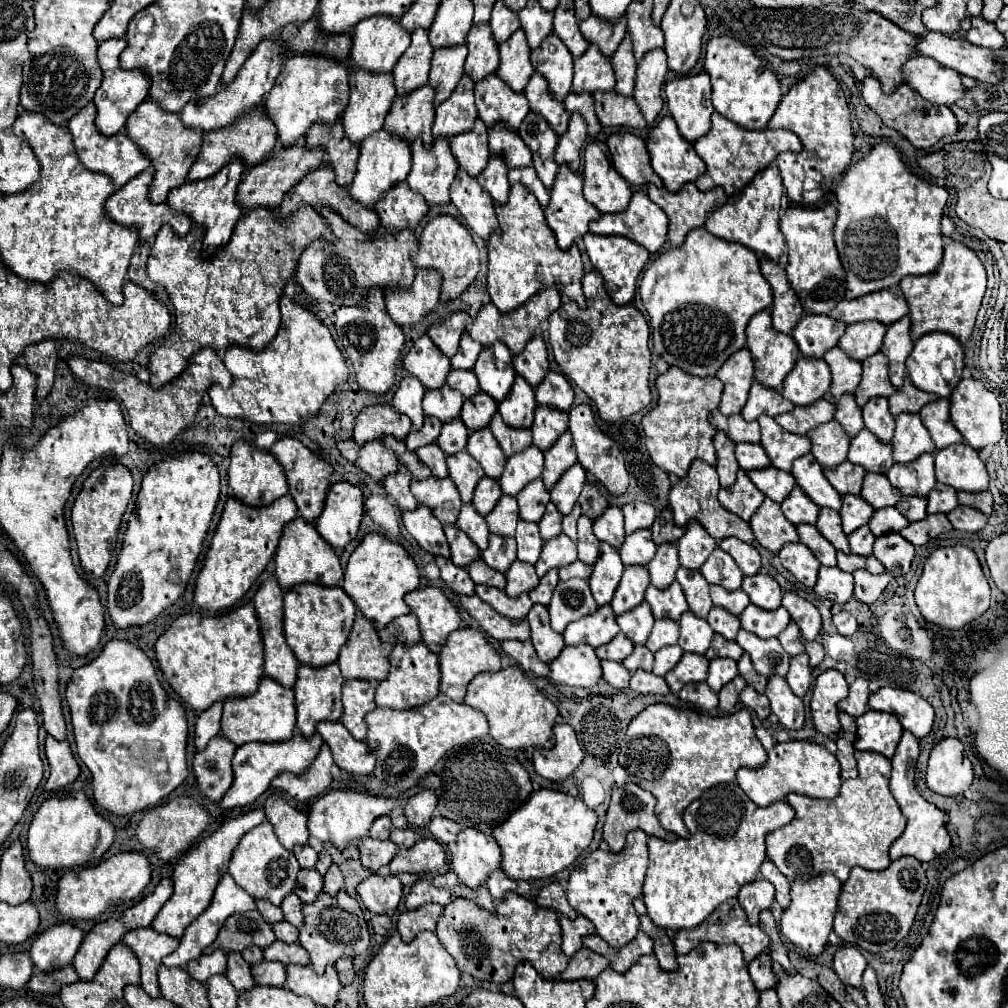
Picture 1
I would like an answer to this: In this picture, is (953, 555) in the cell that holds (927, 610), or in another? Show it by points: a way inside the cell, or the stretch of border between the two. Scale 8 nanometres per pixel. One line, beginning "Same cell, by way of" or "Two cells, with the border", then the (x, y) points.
Same cell, by way of (942, 583)

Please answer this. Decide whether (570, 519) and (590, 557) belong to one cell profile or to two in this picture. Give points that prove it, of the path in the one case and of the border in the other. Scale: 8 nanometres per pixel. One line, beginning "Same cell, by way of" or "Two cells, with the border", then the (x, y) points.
Two cells, with the border (576, 543), (578, 542), (577, 522), (579, 521), (579, 518), (582, 515)

